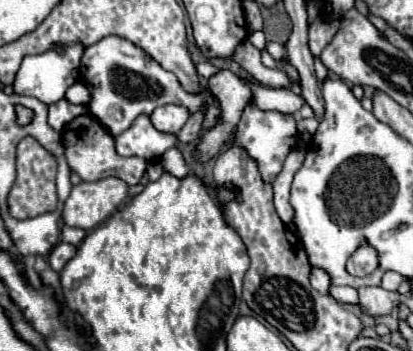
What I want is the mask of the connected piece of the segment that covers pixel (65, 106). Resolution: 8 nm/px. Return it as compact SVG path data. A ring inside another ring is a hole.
M59 100L55 104L49 106L49 126L55 130L55 132L63 132L63 128L75 120L77 116L85 114L87 108L85 106L75 106L67 100Z

